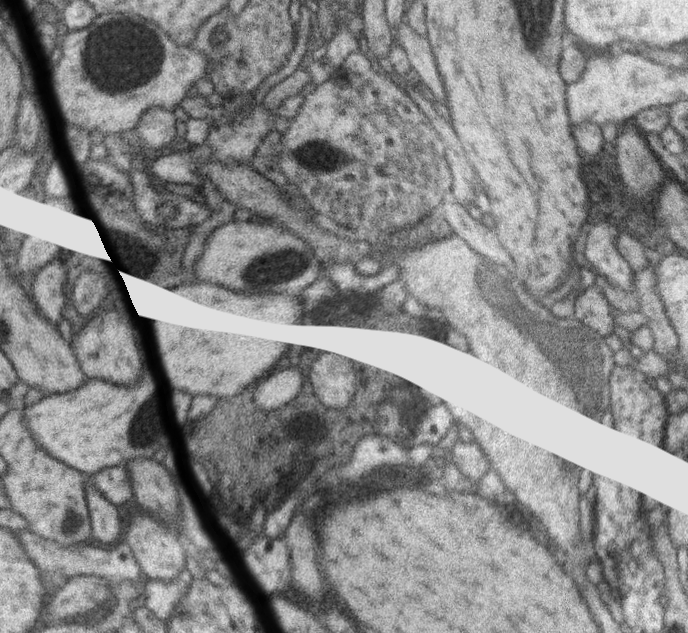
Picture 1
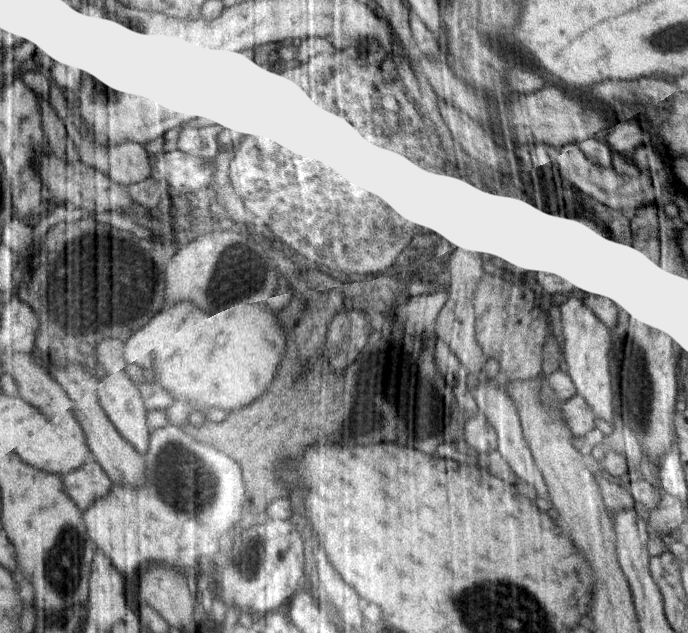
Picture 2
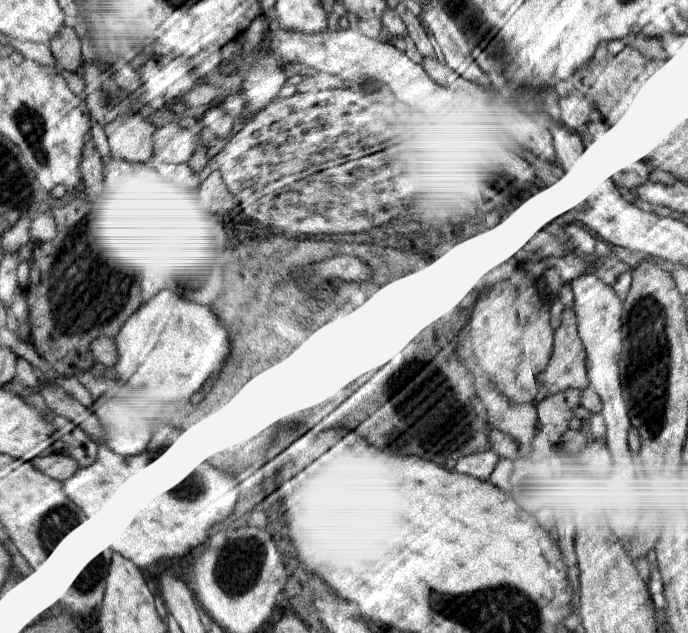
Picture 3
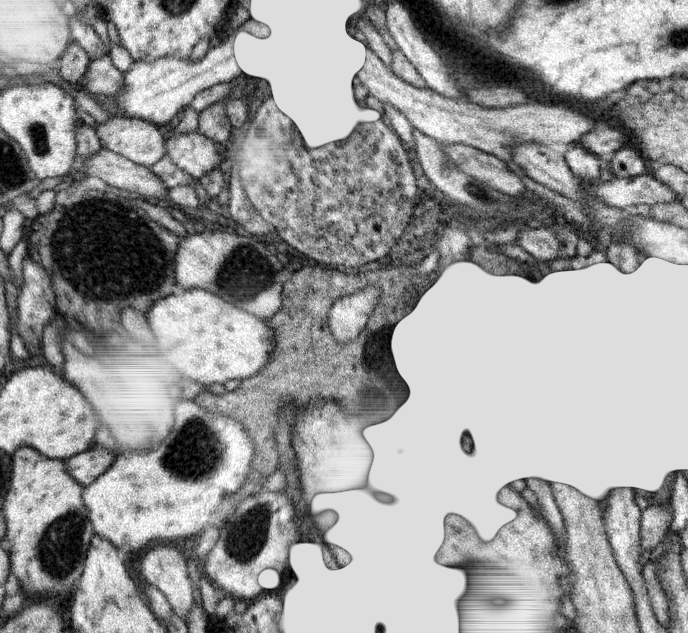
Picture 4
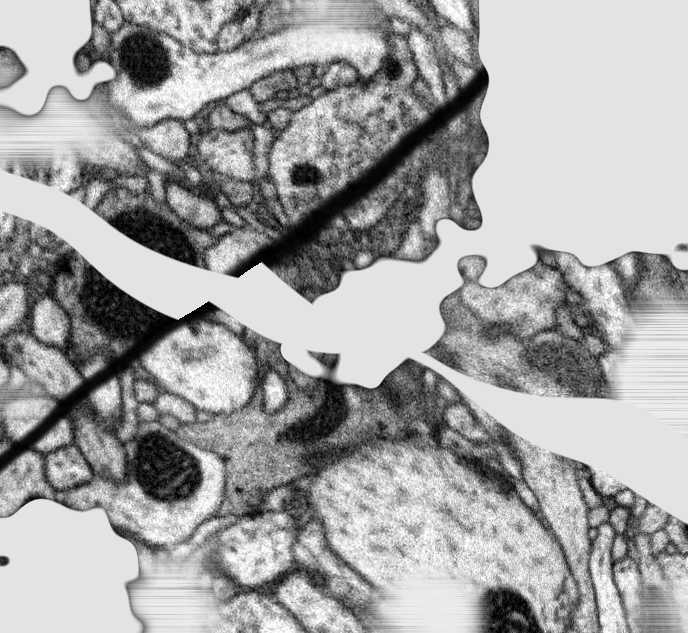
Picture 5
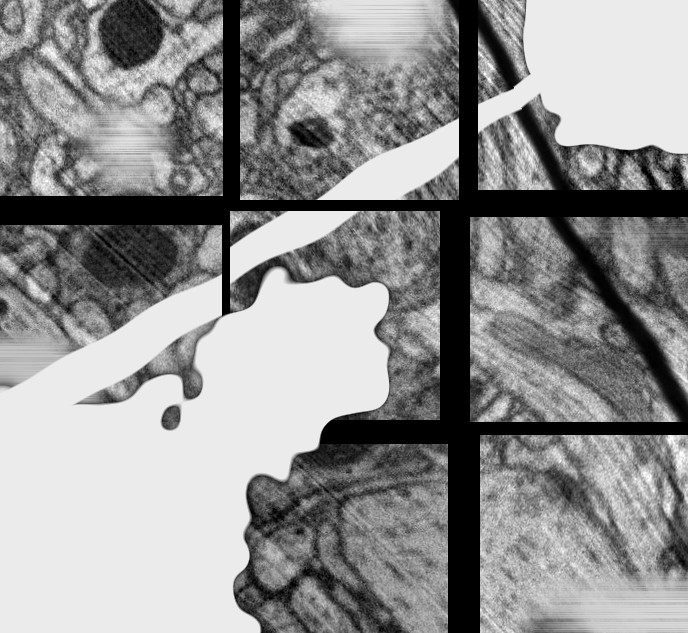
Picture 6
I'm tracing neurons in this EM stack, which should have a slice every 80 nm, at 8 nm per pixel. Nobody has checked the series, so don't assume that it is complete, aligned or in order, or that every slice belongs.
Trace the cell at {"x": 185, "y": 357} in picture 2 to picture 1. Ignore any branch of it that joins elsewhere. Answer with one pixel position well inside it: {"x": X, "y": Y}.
{"x": 229, "y": 352}

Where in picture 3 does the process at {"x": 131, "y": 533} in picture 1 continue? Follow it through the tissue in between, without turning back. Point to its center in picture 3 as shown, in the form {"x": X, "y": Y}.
{"x": 178, "y": 598}

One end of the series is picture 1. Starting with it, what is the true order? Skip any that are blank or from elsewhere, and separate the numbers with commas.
1, 6, 5, 2, 4, 3

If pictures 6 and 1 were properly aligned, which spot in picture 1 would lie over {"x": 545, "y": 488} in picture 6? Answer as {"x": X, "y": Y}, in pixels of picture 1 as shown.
{"x": 482, "y": 508}

